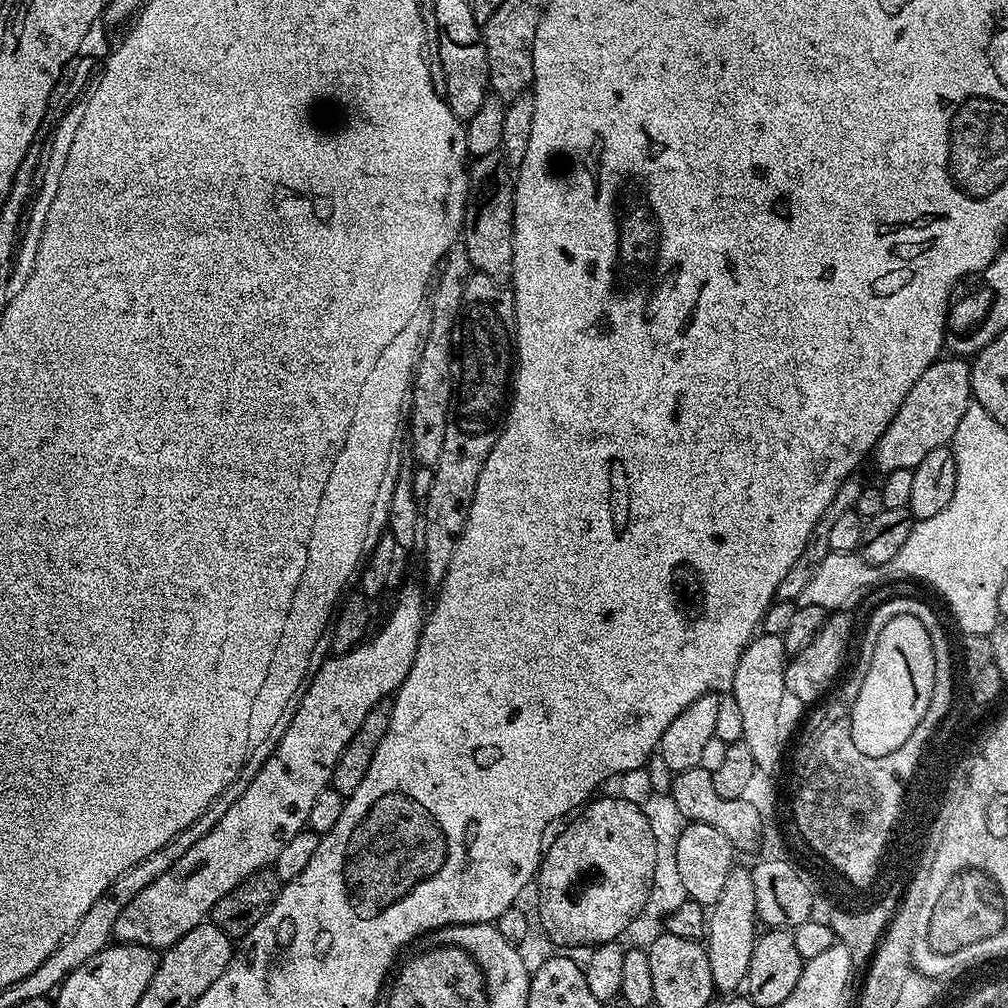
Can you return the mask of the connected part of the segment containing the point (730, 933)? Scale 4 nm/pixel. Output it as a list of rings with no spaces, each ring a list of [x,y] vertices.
[[[733,866],[726,878],[726,886],[722,890],[722,895],[718,897],[716,904],[711,905],[710,915],[706,920],[706,947],[710,958],[710,974],[712,975],[713,989],[717,993],[736,994],[745,987],[750,970],[750,954],[754,954],[757,935],[758,917],[754,902],[754,884],[751,871],[747,867]]]

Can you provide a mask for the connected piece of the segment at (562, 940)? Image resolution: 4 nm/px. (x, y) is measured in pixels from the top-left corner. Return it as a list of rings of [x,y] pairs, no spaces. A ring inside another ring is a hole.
[[[619,794],[604,796],[601,800],[599,798],[593,799],[591,802],[583,805],[579,809],[578,815],[572,818],[577,818],[577,820],[569,819],[563,825],[565,828],[561,830],[560,837],[553,844],[551,841],[547,845],[546,851],[543,853],[540,861],[540,871],[538,873],[538,884],[540,880],[540,913],[538,913],[538,919],[540,921],[540,927],[552,939],[553,945],[560,947],[561,944],[564,947],[561,949],[564,950],[572,950],[568,948],[591,950],[598,944],[605,944],[611,940],[619,941],[627,933],[628,929],[631,928],[635,920],[640,917],[640,913],[644,911],[645,906],[648,904],[648,895],[652,889],[652,879],[654,878],[654,862],[656,861],[656,856],[652,853],[652,847],[656,845],[654,842],[656,832],[654,830],[647,832],[649,830],[648,827],[644,825],[642,819],[638,818],[640,807],[641,805],[635,804],[634,802],[626,802]]]

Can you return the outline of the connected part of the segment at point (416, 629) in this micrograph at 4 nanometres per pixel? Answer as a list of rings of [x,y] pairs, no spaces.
[[[419,583],[408,584],[400,592],[388,621],[380,629],[373,631],[363,642],[356,645],[348,652],[342,652],[325,659],[320,669],[314,674],[309,683],[309,688],[304,691],[300,699],[298,710],[294,718],[290,718],[290,726],[286,727],[281,740],[274,746],[273,752],[253,772],[253,781],[243,791],[242,796],[217,819],[217,824],[212,827],[206,838],[198,838],[166,874],[154,878],[146,890],[126,902],[118,914],[118,922],[114,922],[113,937],[122,944],[141,944],[147,948],[163,950],[168,948],[182,934],[190,934],[199,924],[205,923],[212,915],[212,908],[234,886],[241,884],[250,874],[263,872],[269,866],[275,865],[282,846],[294,838],[294,834],[305,831],[310,809],[318,794],[332,783],[332,771],[342,754],[346,750],[346,742],[354,738],[354,730],[362,726],[362,718],[370,714],[370,710],[385,698],[391,697],[400,687],[406,674],[410,674],[410,666],[414,662],[414,654],[418,650],[420,635],[424,629],[426,619],[426,604],[424,596],[420,593]]]

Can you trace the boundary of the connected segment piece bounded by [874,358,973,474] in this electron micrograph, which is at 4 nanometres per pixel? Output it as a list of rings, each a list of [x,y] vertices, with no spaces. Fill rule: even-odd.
[[[941,358],[935,360],[930,367],[910,386],[910,394],[902,402],[898,414],[890,422],[890,426],[882,434],[876,444],[876,468],[880,474],[887,474],[899,468],[914,469],[930,450],[951,445],[954,430],[958,430],[958,422],[962,422],[962,414],[966,414],[972,398],[972,369],[964,358]]]

